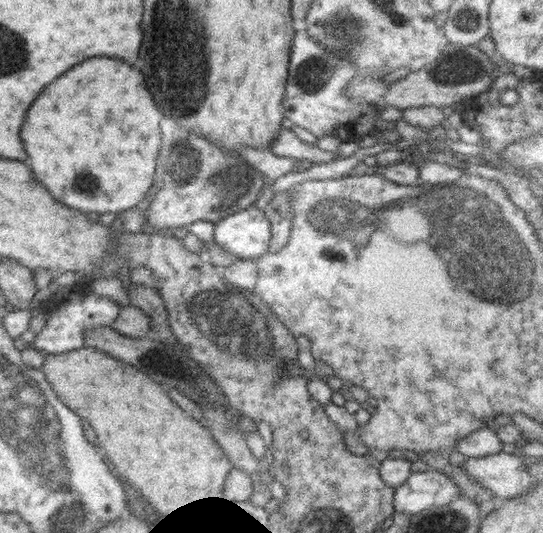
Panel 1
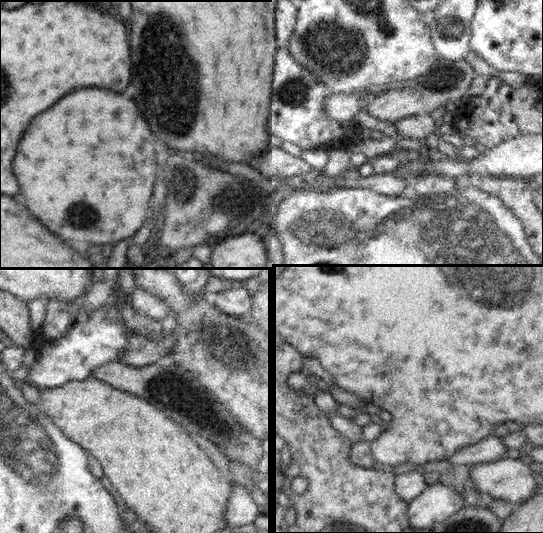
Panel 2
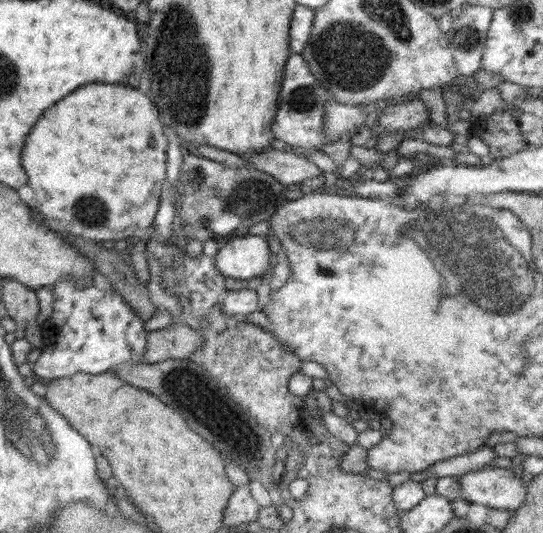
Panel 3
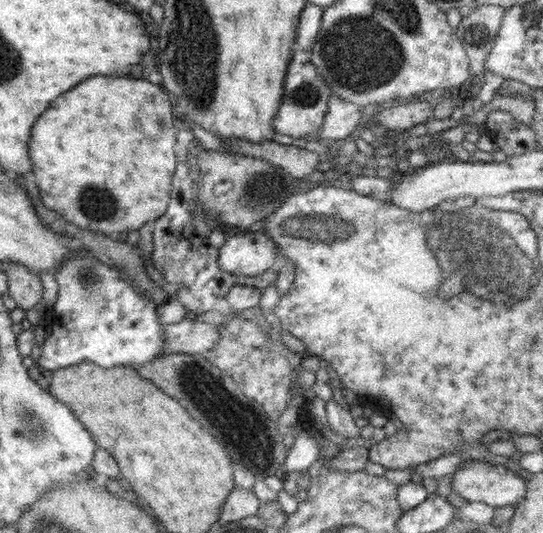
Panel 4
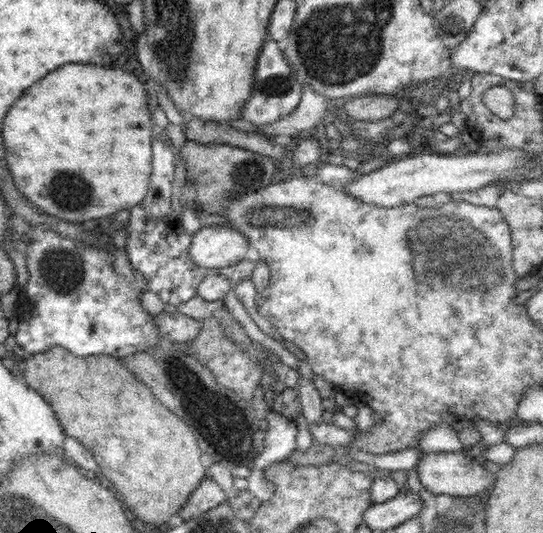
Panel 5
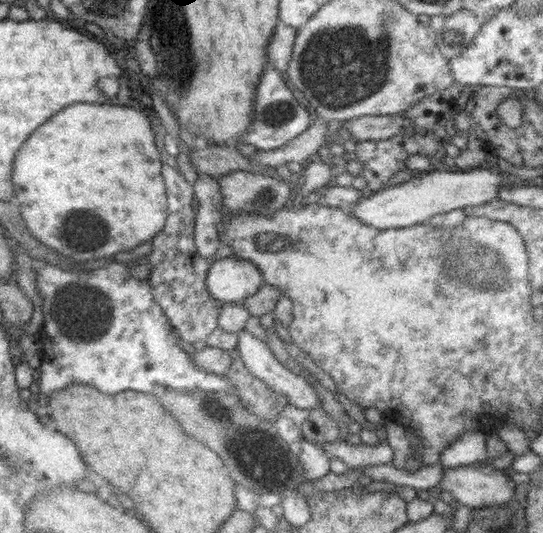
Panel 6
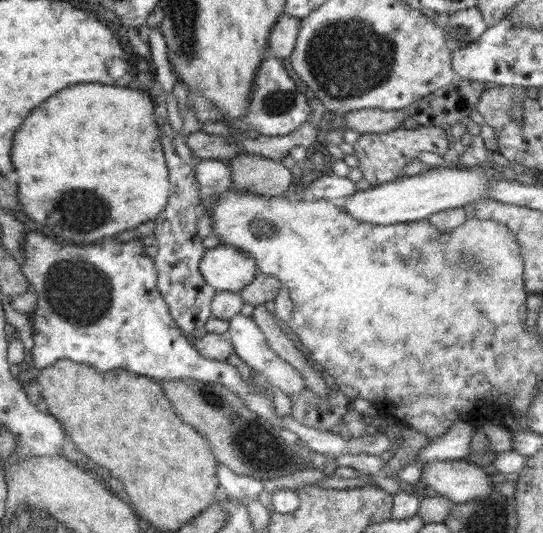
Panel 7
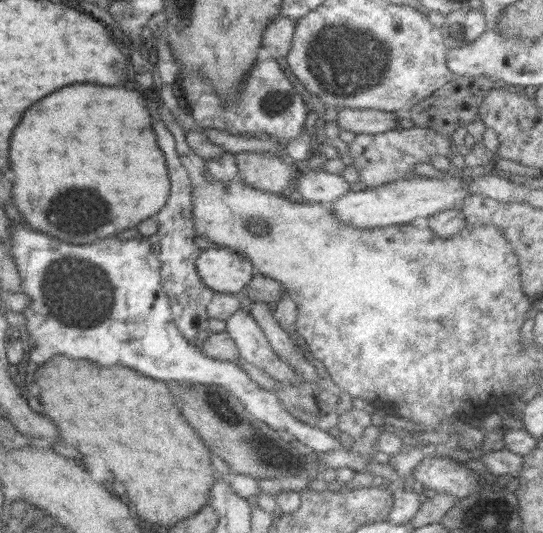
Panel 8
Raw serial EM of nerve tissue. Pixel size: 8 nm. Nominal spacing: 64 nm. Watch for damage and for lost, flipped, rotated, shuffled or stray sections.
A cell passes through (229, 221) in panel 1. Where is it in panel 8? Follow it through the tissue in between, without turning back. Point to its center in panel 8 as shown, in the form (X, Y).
(225, 272)

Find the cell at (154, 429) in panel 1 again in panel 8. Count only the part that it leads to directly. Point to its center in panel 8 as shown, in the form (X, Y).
(130, 424)

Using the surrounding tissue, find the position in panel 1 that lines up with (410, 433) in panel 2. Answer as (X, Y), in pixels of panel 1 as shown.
(399, 421)

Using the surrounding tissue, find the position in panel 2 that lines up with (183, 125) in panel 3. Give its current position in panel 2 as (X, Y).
(171, 127)

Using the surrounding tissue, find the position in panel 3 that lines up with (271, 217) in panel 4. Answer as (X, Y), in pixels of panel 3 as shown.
(263, 222)

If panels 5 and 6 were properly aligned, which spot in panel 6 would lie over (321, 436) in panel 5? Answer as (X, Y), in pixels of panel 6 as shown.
(353, 458)

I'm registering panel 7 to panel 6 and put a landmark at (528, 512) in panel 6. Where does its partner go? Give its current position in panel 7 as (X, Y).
(515, 511)

